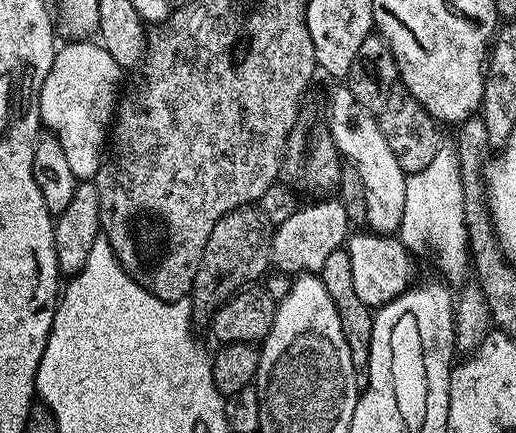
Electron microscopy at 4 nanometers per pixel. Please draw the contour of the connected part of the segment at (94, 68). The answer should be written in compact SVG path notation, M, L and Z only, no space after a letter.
M70 41L67 47L59 46L55 50L52 69L40 89L41 126L60 141L68 166L79 181L93 180L102 168L108 147L108 128L116 118L120 98L118 82L124 75L123 68L112 61L112 53L108 53L101 42L86 42Z

